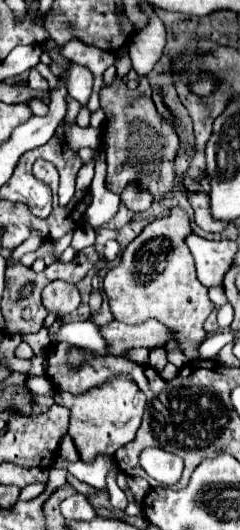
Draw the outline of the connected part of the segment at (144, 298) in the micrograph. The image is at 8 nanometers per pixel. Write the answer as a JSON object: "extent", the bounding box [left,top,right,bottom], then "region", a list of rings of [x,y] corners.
{"extent":[102,208,214,360],"region":[[[172,208],[168,216],[150,222],[142,234],[126,246],[120,264],[104,276],[102,286],[118,322],[142,324],[148,318],[156,318],[176,332],[186,358],[196,360],[198,346],[206,336],[202,326],[214,310],[214,302],[208,298],[208,288],[200,284],[192,254],[184,242],[190,232],[186,212]]]}

